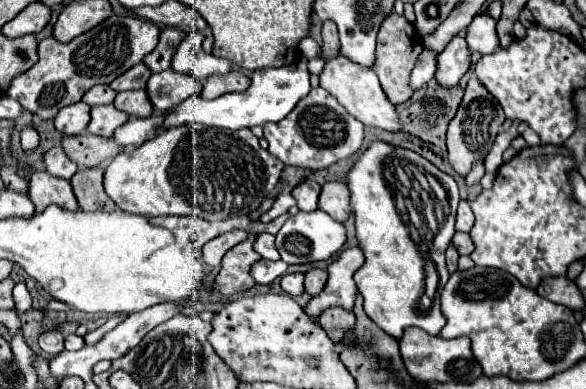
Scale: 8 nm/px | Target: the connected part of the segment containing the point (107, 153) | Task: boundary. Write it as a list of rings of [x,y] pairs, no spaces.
[[[90,133],[62,137],[62,149],[74,163],[84,167],[96,167],[102,161],[112,159],[122,151],[122,147],[112,143],[112,139],[96,137]]]

